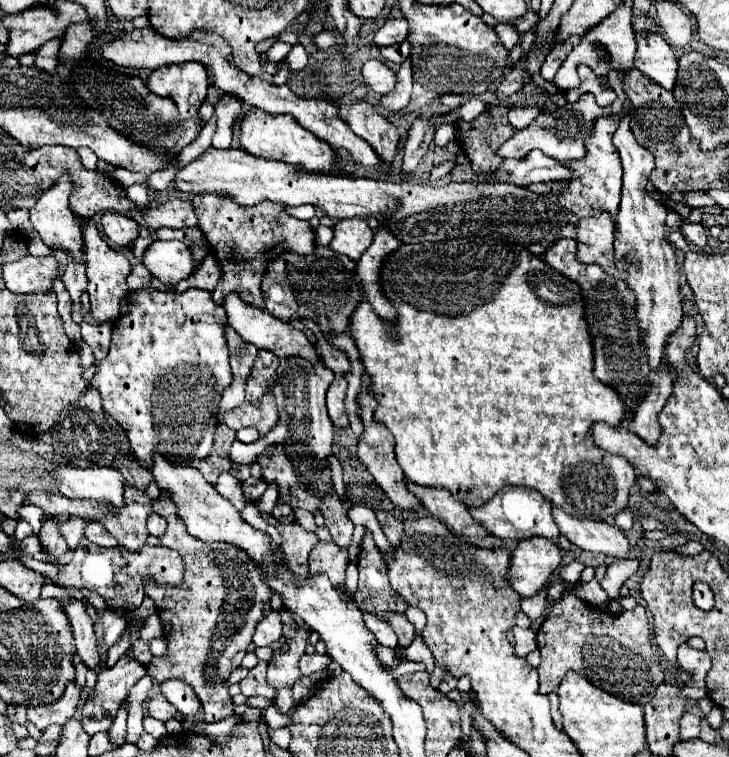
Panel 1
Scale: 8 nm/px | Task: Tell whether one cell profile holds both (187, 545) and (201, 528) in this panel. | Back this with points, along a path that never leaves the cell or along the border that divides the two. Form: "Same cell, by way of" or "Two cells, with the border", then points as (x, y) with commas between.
Two cells, with the border (174, 500), (178, 516), (186, 523), (186, 528), (192, 536), (200, 538), (204, 542), (227, 542), (237, 546)

